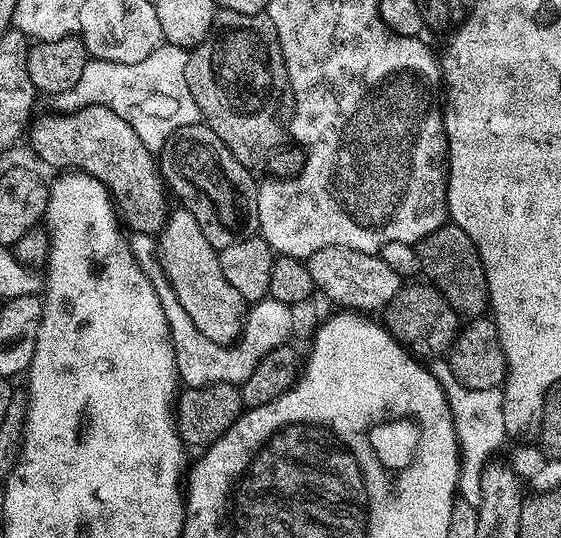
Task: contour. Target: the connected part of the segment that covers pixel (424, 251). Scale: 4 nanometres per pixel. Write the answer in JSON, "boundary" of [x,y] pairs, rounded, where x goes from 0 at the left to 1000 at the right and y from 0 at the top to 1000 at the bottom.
{"boundary":[[[793,416],[766,431],[750,450],[740,452],[742,474],[749,485],[749,500],[754,515],[809,572],[809,580],[822,593],[840,595],[859,591],[872,582],[870,530],[866,528],[866,506],[859,498],[859,483],[852,476],[852,461],[824,424]]]}

